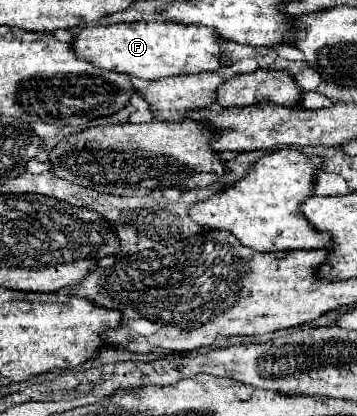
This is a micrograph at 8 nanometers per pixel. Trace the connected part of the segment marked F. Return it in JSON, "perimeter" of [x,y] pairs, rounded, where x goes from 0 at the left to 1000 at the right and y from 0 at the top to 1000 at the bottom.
{"perimeter":[[[381,50],[331,60],[275,60],[230,65],[207,79],[196,113],[207,132],[263,161],[325,171],[409,195],[482,185],[510,175],[566,175],[611,171],[616,156],[616,108],[611,84],[588,65],[566,60],[504,60],[504,55],[448,55],[448,50]]]}

